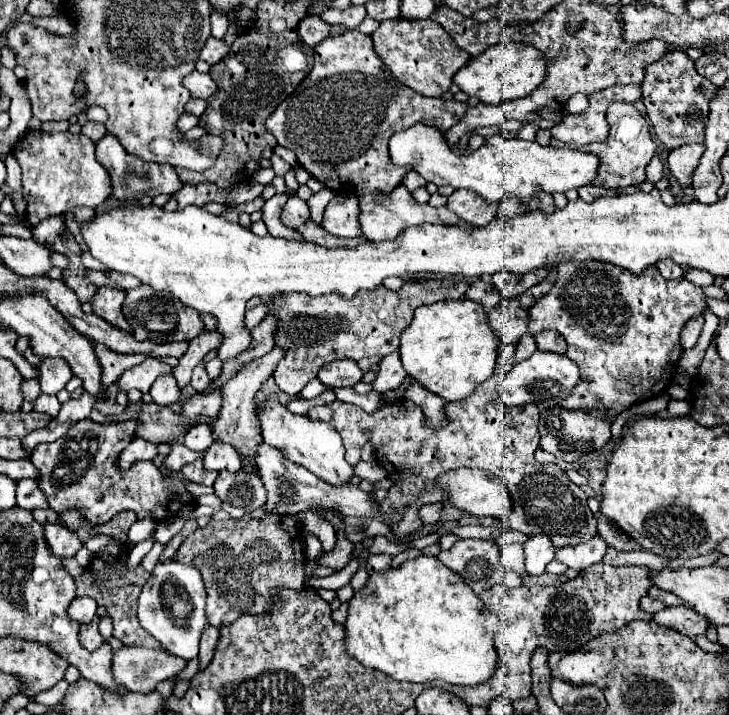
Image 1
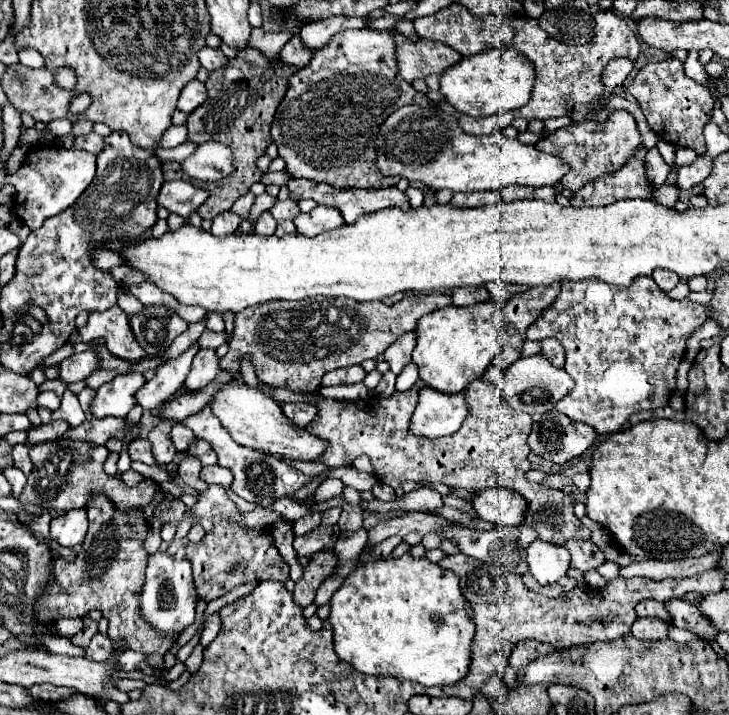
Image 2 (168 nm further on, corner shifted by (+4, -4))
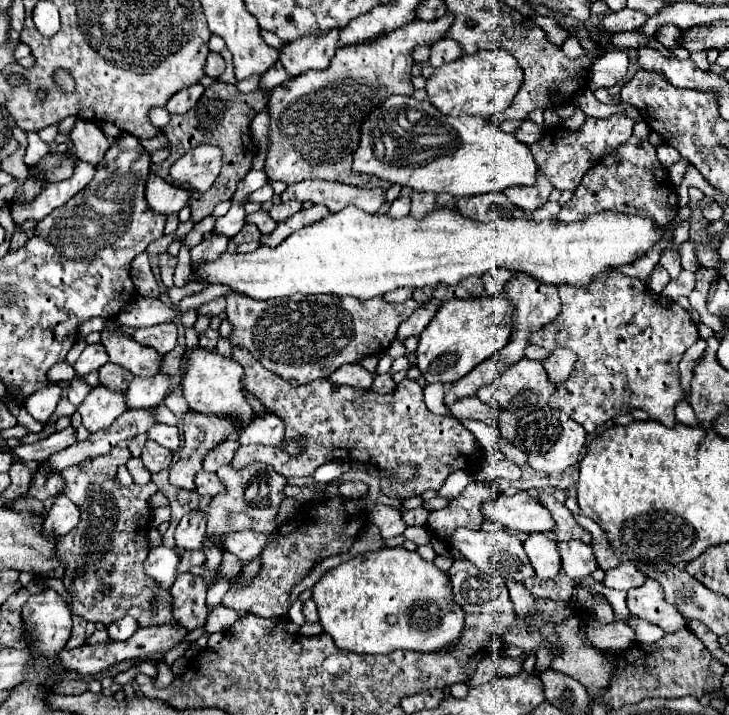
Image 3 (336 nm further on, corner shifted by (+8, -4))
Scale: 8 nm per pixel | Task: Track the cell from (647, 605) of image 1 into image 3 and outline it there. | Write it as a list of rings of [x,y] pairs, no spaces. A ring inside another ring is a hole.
[[[654,580],[644,582],[640,588],[628,590],[626,606],[630,614],[656,624],[664,632],[676,632],[688,626],[688,620],[682,618],[682,614],[678,614],[678,610],[674,610],[674,606],[664,600],[664,592]]]

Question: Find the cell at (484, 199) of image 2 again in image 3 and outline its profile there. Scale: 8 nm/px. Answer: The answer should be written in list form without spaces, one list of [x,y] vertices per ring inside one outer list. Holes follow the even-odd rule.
[[[488,192],[472,198],[462,198],[462,200],[456,200],[456,204],[462,214],[478,222],[490,222],[496,218],[518,218],[518,216],[528,218],[528,214],[524,214],[522,208],[518,210],[518,206],[514,206],[504,196],[504,192]]]

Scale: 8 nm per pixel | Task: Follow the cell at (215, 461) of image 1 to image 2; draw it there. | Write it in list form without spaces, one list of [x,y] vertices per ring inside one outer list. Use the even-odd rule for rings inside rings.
[[[218,464],[202,468],[200,478],[202,478],[204,482],[208,482],[208,484],[220,484],[220,486],[224,486],[224,488],[228,488],[228,486],[232,484],[232,474],[230,474],[230,470],[226,470],[226,468],[218,466]]]

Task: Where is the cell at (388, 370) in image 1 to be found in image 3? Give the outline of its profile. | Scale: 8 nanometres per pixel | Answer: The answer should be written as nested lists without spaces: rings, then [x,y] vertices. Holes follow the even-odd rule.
[[[436,298],[428,300],[426,306],[420,306],[410,318],[406,318],[406,322],[402,322],[402,326],[398,328],[398,336],[396,338],[404,342],[408,336],[420,334],[426,328],[426,324],[432,320],[432,316],[436,314],[438,308],[440,308],[440,302]]]

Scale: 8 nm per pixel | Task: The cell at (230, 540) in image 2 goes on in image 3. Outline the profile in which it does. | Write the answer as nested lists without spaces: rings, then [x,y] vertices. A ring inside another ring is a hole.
[[[226,552],[226,554],[222,556],[222,564],[218,566],[218,574],[224,574],[224,576],[232,578],[232,576],[236,576],[238,572],[240,572],[240,562],[238,562],[238,558],[236,558],[234,554]]]

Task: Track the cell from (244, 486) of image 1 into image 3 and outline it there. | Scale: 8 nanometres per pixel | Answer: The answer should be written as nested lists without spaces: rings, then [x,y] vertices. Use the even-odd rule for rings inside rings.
[[[190,512],[176,526],[174,532],[176,546],[180,550],[202,550],[204,534],[206,534],[206,518],[200,512]]]

